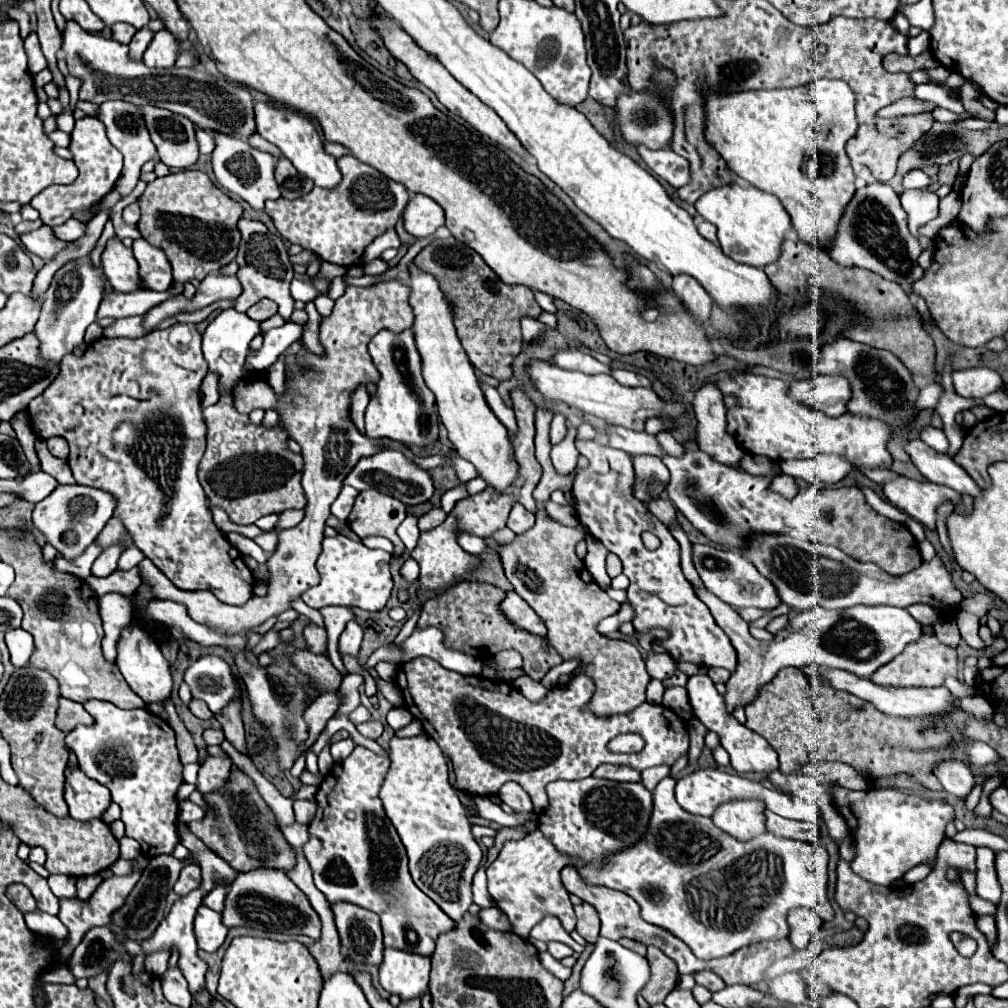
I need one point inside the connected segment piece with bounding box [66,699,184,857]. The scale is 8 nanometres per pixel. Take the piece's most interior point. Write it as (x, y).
(133, 752)

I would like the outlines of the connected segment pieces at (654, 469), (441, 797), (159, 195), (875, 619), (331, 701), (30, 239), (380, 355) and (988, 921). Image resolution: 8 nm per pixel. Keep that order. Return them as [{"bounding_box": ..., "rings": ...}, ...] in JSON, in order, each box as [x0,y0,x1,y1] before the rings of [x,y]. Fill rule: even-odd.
[{"bounding_box":[632,455,670,503],"rings":[[[638,455],[634,457],[634,485],[632,485],[632,491],[634,491],[634,497],[648,503],[652,499],[658,499],[658,497],[652,497],[652,483],[660,483],[664,489],[668,487],[670,483],[670,473],[668,468],[661,461],[660,457],[650,455]]]},{"bounding_box":[380,735,482,921],"rings":[[[424,735],[390,741],[390,769],[380,789],[384,811],[396,827],[408,859],[412,879],[454,921],[472,905],[472,877],[480,867],[482,849],[470,833],[470,821],[448,781],[448,765],[438,743]]]},{"bounding_box":[138,169,242,283],"rings":[[[184,169],[150,181],[140,197],[140,209],[142,209],[142,217],[138,223],[138,231],[150,245],[160,247],[166,253],[176,283],[186,283],[190,279],[202,281],[210,271],[218,271],[220,267],[234,261],[240,243],[240,233],[236,229],[236,223],[242,217],[242,207],[238,201],[230,199],[224,191],[212,185],[206,173]]]},{"bounding_box":[698,591,922,713],"rings":[[[700,591],[698,597],[708,605],[716,623],[730,637],[736,653],[738,667],[726,683],[726,707],[732,713],[736,705],[748,705],[758,689],[774,679],[774,675],[784,667],[806,667],[808,663],[820,667],[842,667],[844,671],[854,671],[854,675],[870,677],[878,667],[892,661],[904,651],[906,645],[922,637],[922,625],[906,611],[898,607],[850,607],[842,611],[828,611],[814,607],[804,613],[796,613],[790,619],[788,629],[780,631],[772,641],[758,641],[750,635],[746,621],[726,603],[722,603],[710,591]]]},{"bounding_box":[302,693,340,751],"rings":[[[324,693],[316,697],[304,711],[304,719],[308,725],[308,739],[302,743],[302,751],[310,749],[310,745],[318,739],[320,731],[326,727],[326,721],[334,717],[336,709],[340,705],[340,695],[338,693]]]},{"bounding_box":[20,225,70,261],"rings":[[[42,225],[42,227],[36,229],[36,231],[24,233],[24,235],[20,235],[20,239],[22,239],[24,247],[26,247],[30,253],[42,257],[44,261],[52,261],[60,251],[64,251],[64,249],[70,245],[68,241],[58,239],[48,225]]]},{"bounding_box":[366,329,438,445],"rings":[[[384,329],[372,337],[368,351],[380,371],[380,381],[366,409],[366,436],[390,437],[408,445],[434,445],[438,441],[436,399],[422,379],[422,357],[418,355],[412,329],[402,333]]]},{"bounding_box":[978,915,996,948],"rings":[[[982,915],[982,917],[978,917],[978,929],[986,935],[989,948],[992,948],[992,945],[996,942],[996,923],[994,923],[994,917],[992,915]]]}]

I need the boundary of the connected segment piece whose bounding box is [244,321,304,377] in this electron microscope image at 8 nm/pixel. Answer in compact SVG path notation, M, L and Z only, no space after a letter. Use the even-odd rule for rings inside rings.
M286 321L282 327L266 331L262 349L258 353L246 357L244 377L250 377L256 371L268 369L276 361L278 353L288 349L298 337L302 337L302 333L304 333L304 327L300 323L294 323L294 321Z

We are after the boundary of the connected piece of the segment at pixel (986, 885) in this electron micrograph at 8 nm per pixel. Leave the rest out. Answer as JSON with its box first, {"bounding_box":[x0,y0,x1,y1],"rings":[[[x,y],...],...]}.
{"bounding_box":[976,847,1002,905],"rings":[[[978,847],[978,857],[976,857],[976,865],[978,865],[976,883],[978,885],[976,885],[976,893],[978,893],[978,897],[996,905],[1002,889],[1000,889],[996,867],[994,867],[994,857],[996,857],[996,853],[992,849]]]}

